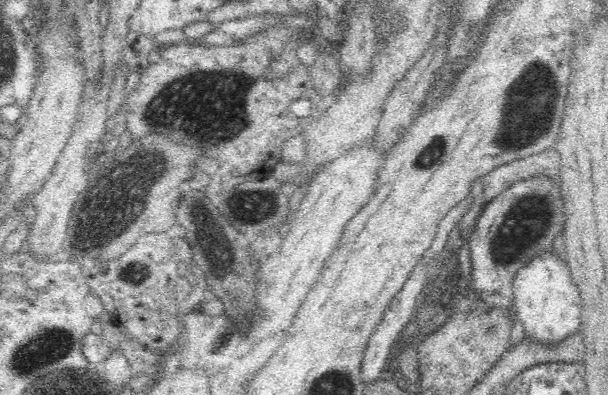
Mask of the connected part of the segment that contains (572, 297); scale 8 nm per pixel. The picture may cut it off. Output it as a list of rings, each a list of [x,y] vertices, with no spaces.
[[[554,247],[517,271],[508,293],[511,294],[517,318],[520,319],[526,335],[532,340],[558,344],[579,331],[582,298],[570,274],[567,260],[562,260]]]

